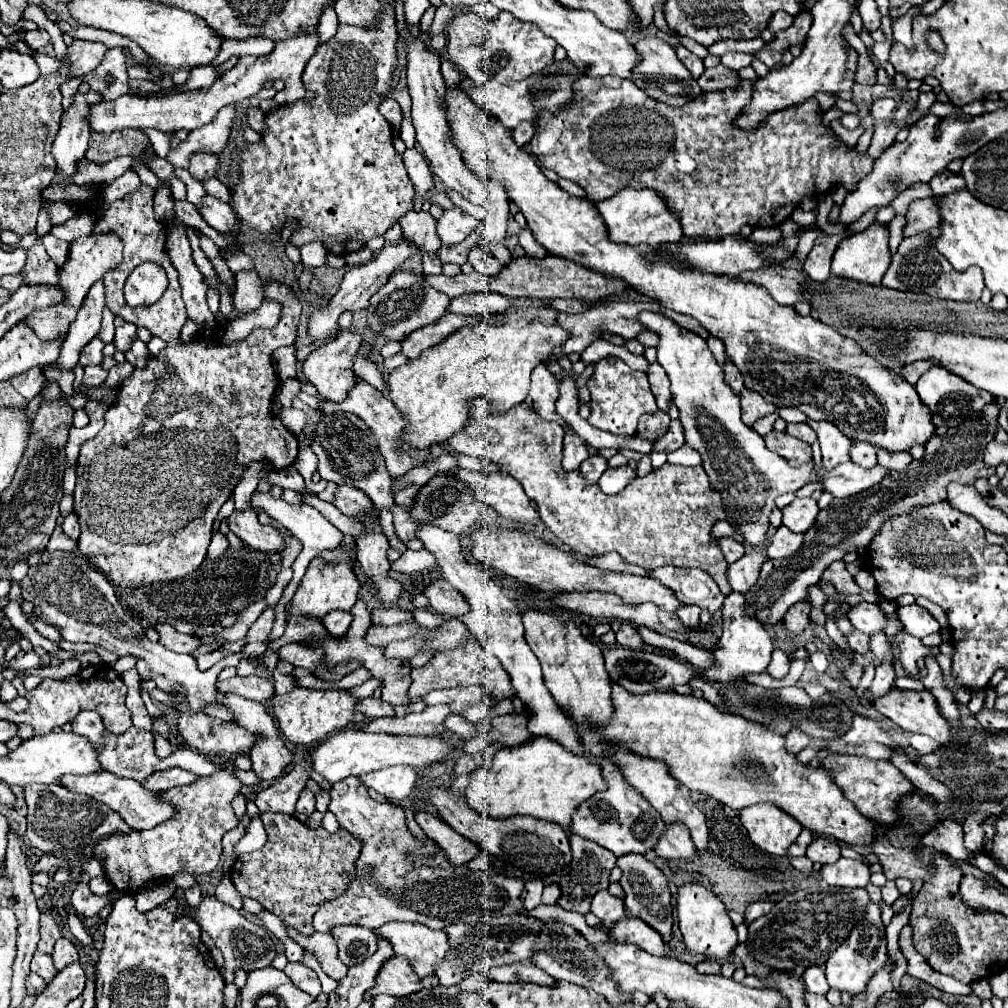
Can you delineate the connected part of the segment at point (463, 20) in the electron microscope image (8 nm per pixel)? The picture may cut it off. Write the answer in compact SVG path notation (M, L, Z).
M500 11L492 21L482 19L478 13L466 13L448 25L448 57L474 81L474 85L484 85L492 79L498 83L512 83L528 77L530 73L538 73L554 61L554 49L554 39L546 37L536 25L522 23L506 11Z

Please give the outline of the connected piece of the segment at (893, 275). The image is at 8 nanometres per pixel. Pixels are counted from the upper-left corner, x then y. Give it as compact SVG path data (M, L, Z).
M926 233L908 237L900 243L898 253L892 257L892 263L882 279L884 287L900 289L900 291L914 291L914 293L926 293L938 299L952 299L952 301L978 301L980 293L984 289L982 271L978 267L970 267L962 273L952 269L952 265L942 257L928 241Z

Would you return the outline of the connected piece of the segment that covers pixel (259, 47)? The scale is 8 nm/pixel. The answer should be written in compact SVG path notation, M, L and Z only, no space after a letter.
M250 37L250 39L226 39L222 49L212 65L228 61L232 55L268 55L274 49L274 41L266 37Z

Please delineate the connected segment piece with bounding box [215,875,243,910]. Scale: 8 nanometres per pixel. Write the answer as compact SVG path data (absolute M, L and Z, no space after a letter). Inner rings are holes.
M224 875L218 883L215 889L215 897L236 910L242 908L243 897L238 893L228 875Z

